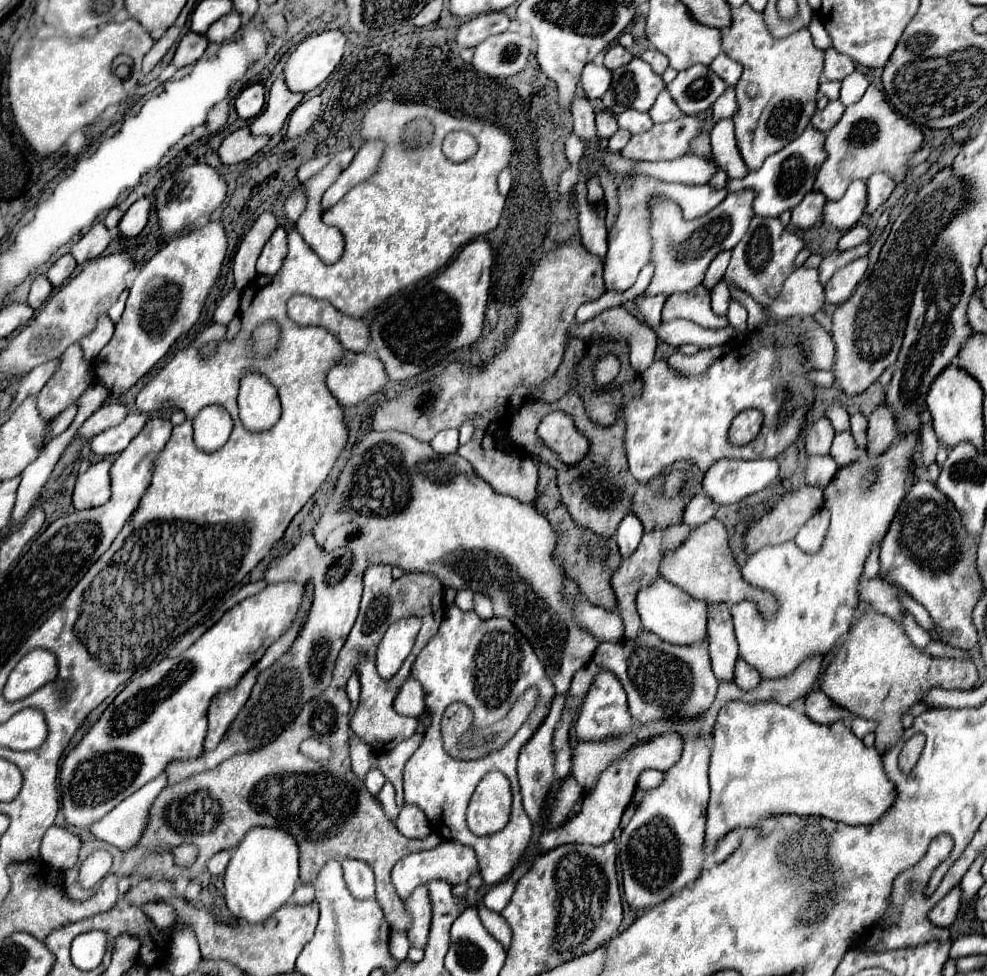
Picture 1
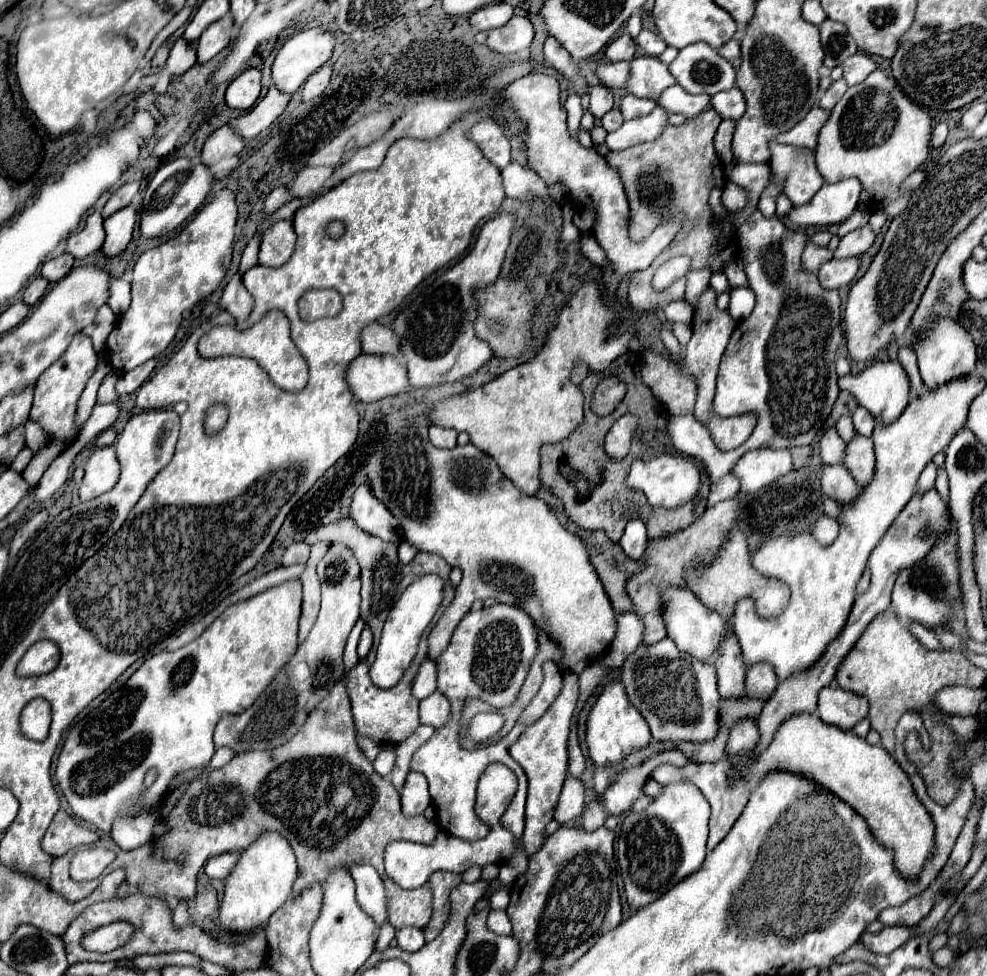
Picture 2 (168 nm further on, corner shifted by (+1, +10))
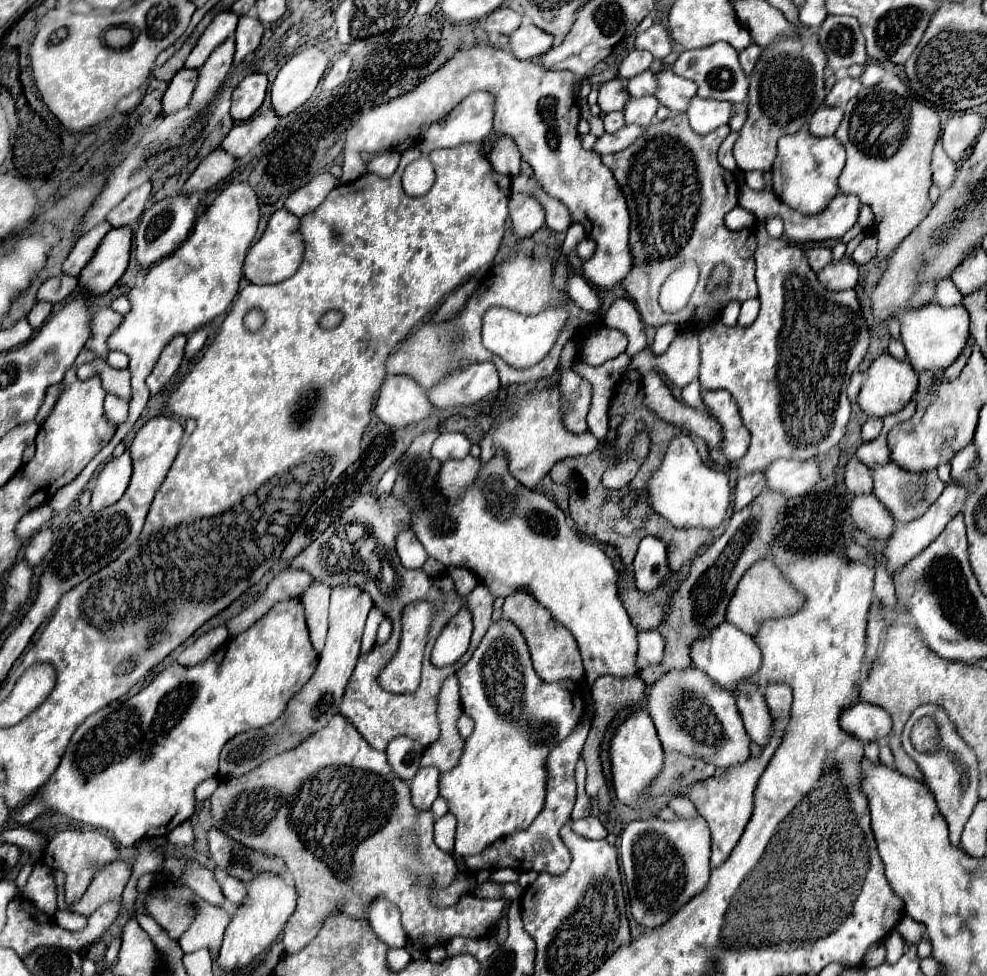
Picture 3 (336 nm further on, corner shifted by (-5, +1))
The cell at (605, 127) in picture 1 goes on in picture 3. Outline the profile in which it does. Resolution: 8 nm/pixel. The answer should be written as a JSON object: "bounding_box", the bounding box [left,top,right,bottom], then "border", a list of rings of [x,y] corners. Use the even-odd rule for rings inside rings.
{"bounding_box":[598,79,628,113],"border":[[[622,79],[606,81],[598,91],[598,105],[600,105],[602,113],[622,111],[626,101],[628,101],[628,91],[624,89],[624,81]]]}

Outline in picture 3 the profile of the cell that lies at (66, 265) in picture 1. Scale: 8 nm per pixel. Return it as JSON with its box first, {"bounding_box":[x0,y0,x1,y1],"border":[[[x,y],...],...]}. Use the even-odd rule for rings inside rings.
{"bounding_box":[38,273,78,303],"border":[[[60,273],[56,277],[46,279],[38,289],[38,301],[50,301],[60,303],[66,297],[72,295],[72,291],[78,287],[78,277],[72,277],[68,273]]]}

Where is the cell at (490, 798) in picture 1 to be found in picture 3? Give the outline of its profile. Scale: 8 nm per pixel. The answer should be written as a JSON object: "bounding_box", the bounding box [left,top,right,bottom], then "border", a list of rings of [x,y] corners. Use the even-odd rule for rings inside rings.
{"bounding_box":[454,709,590,875],"border":[[[586,709],[580,723],[572,729],[572,733],[558,747],[554,747],[548,753],[548,759],[546,759],[546,771],[548,771],[546,801],[544,801],[542,811],[538,813],[538,817],[532,821],[532,825],[526,831],[498,839],[488,849],[484,849],[480,855],[464,859],[464,857],[454,853],[454,859],[462,861],[468,867],[468,871],[472,871],[472,873],[476,873],[480,869],[492,871],[492,869],[502,869],[502,867],[510,867],[510,869],[516,869],[516,871],[538,871],[538,873],[548,871],[552,875],[564,873],[570,865],[570,853],[564,847],[564,843],[560,841],[560,829],[570,819],[570,813],[572,813],[572,807],[574,807],[574,797],[576,797],[574,765],[580,759],[580,751],[582,751],[582,745],[588,737],[588,731],[590,731],[590,715],[588,715],[588,709]]]}

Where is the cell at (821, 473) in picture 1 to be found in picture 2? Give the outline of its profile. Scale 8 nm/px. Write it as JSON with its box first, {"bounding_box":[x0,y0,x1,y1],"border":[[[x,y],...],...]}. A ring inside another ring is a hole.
{"bounding_box":[822,466,862,504],"border":[[[822,466],[822,490],[838,504],[852,504],[862,490],[850,472],[842,466]]]}

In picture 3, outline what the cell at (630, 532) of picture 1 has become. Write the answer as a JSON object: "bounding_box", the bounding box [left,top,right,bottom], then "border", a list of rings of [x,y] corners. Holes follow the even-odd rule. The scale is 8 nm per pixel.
{"bounding_box":[634,537,670,591],"border":[[[644,537],[634,557],[634,577],[640,591],[656,589],[670,573],[666,561],[666,545],[658,537]]]}

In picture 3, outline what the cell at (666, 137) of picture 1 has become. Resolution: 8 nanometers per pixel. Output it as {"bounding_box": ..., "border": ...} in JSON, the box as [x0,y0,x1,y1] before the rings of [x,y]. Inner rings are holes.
{"bounding_box":[594,125,646,155],"border":[[[626,125],[626,127],[620,129],[618,133],[612,133],[612,135],[610,135],[610,133],[604,133],[604,135],[598,139],[594,151],[600,153],[600,155],[624,151],[624,149],[628,149],[638,137],[642,137],[644,131],[646,131],[646,129],[640,127],[640,125]]]}

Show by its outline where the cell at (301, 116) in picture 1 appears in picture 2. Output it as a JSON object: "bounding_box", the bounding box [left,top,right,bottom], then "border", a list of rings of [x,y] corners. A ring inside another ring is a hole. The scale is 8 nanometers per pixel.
{"bounding_box":[302,64,332,102],"border":[[[324,64],[314,74],[310,74],[306,84],[302,86],[302,100],[308,102],[312,98],[318,98],[330,82],[330,74],[332,74],[332,64]]]}

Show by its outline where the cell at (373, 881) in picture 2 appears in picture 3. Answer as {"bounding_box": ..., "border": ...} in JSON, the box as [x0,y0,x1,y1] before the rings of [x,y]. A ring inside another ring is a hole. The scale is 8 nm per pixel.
{"bounding_box":[368,897,408,947],"border":[[[376,897],[368,907],[368,921],[374,929],[376,937],[390,947],[404,947],[408,937],[400,923],[400,911],[394,903],[386,901],[384,897]]]}

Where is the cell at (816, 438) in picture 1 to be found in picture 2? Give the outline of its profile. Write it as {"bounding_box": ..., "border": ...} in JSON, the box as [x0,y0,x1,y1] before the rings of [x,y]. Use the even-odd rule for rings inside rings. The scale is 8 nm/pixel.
{"bounding_box":[820,428,846,464],"border":[[[836,428],[826,430],[820,440],[820,456],[824,464],[842,464],[842,456],[846,452],[846,442],[838,436]]]}

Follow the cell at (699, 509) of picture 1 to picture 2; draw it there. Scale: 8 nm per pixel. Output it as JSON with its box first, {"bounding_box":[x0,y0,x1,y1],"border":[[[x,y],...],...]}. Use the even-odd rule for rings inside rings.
{"bounding_box":[708,474,740,506],"border":[[[726,474],[716,484],[712,484],[710,496],[708,496],[708,506],[714,506],[714,504],[728,500],[728,498],[734,498],[738,494],[738,490],[740,490],[738,478],[734,474]]]}

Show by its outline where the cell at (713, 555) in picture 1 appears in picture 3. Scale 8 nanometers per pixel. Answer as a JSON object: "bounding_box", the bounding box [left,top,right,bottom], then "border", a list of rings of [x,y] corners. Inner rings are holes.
{"bounding_box":[726,559,804,637],"border":[[[762,559],[762,561],[756,561],[738,581],[738,587],[726,607],[726,621],[754,637],[756,629],[764,619],[794,615],[802,607],[802,603],[804,603],[804,597],[796,593],[792,585],[788,585],[788,581],[782,577],[778,567],[770,559]]]}

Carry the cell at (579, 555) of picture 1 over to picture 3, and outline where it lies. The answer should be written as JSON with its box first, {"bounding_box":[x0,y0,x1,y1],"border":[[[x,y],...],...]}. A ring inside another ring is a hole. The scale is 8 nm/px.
{"bounding_box":[618,569,676,631],"border":[[[628,569],[618,571],[618,595],[632,619],[632,625],[638,631],[656,629],[662,623],[662,603],[668,599],[674,587],[676,583],[666,583],[666,589],[662,587],[662,593],[640,593],[634,585],[632,573]]]}

